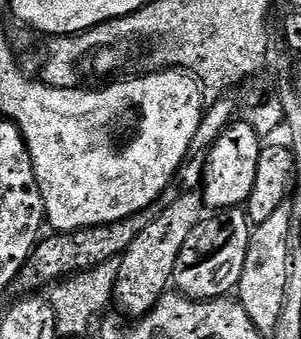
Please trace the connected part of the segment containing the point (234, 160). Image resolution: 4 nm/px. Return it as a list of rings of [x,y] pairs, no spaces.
[[[235,120],[226,126],[224,132],[206,155],[206,165],[202,168],[200,197],[205,208],[210,211],[237,209],[245,206],[256,182],[257,163],[260,160],[263,138],[250,126],[249,120]]]

